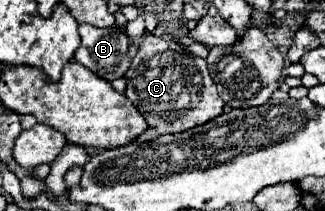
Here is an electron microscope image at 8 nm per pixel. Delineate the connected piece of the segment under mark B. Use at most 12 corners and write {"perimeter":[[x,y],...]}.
{"perimeter":[[79,24],[75,60],[105,80],[129,68],[127,34]]}

